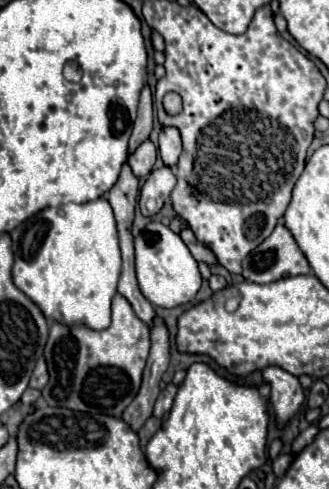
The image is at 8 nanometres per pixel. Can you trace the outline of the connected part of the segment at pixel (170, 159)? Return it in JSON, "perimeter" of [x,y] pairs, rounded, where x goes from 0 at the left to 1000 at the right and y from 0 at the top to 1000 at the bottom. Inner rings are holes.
{"perimeter":[[[505,260],[486,268],[486,321],[498,329],[498,337],[511,342],[535,342],[541,337],[541,321],[553,313],[553,288],[547,288],[547,272],[529,260]]]}

